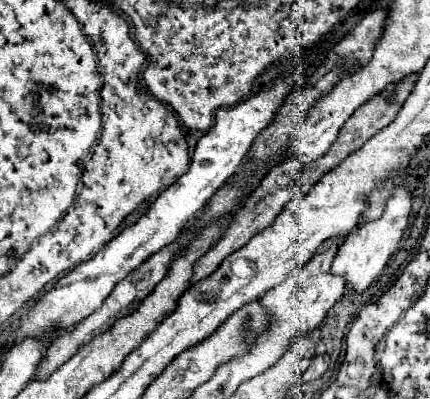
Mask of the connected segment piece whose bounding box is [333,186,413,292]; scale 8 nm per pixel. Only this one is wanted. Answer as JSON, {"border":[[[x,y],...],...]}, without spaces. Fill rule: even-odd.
{"border":[[[397,186],[393,194],[389,196],[385,210],[381,218],[377,220],[367,220],[365,224],[359,224],[355,232],[351,232],[345,238],[345,244],[341,244],[339,254],[333,262],[333,274],[341,274],[347,280],[347,290],[353,292],[363,292],[369,288],[369,284],[381,274],[393,252],[399,248],[399,240],[409,224],[409,214],[411,214],[411,192],[405,186]]]}

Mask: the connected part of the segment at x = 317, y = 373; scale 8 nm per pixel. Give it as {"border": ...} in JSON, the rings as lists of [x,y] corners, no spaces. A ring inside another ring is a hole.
{"border":[[[319,354],[319,356],[315,356],[313,362],[311,362],[311,366],[303,372],[301,380],[303,380],[303,382],[311,382],[311,380],[321,378],[321,376],[325,374],[327,366],[329,366],[329,354]]]}

